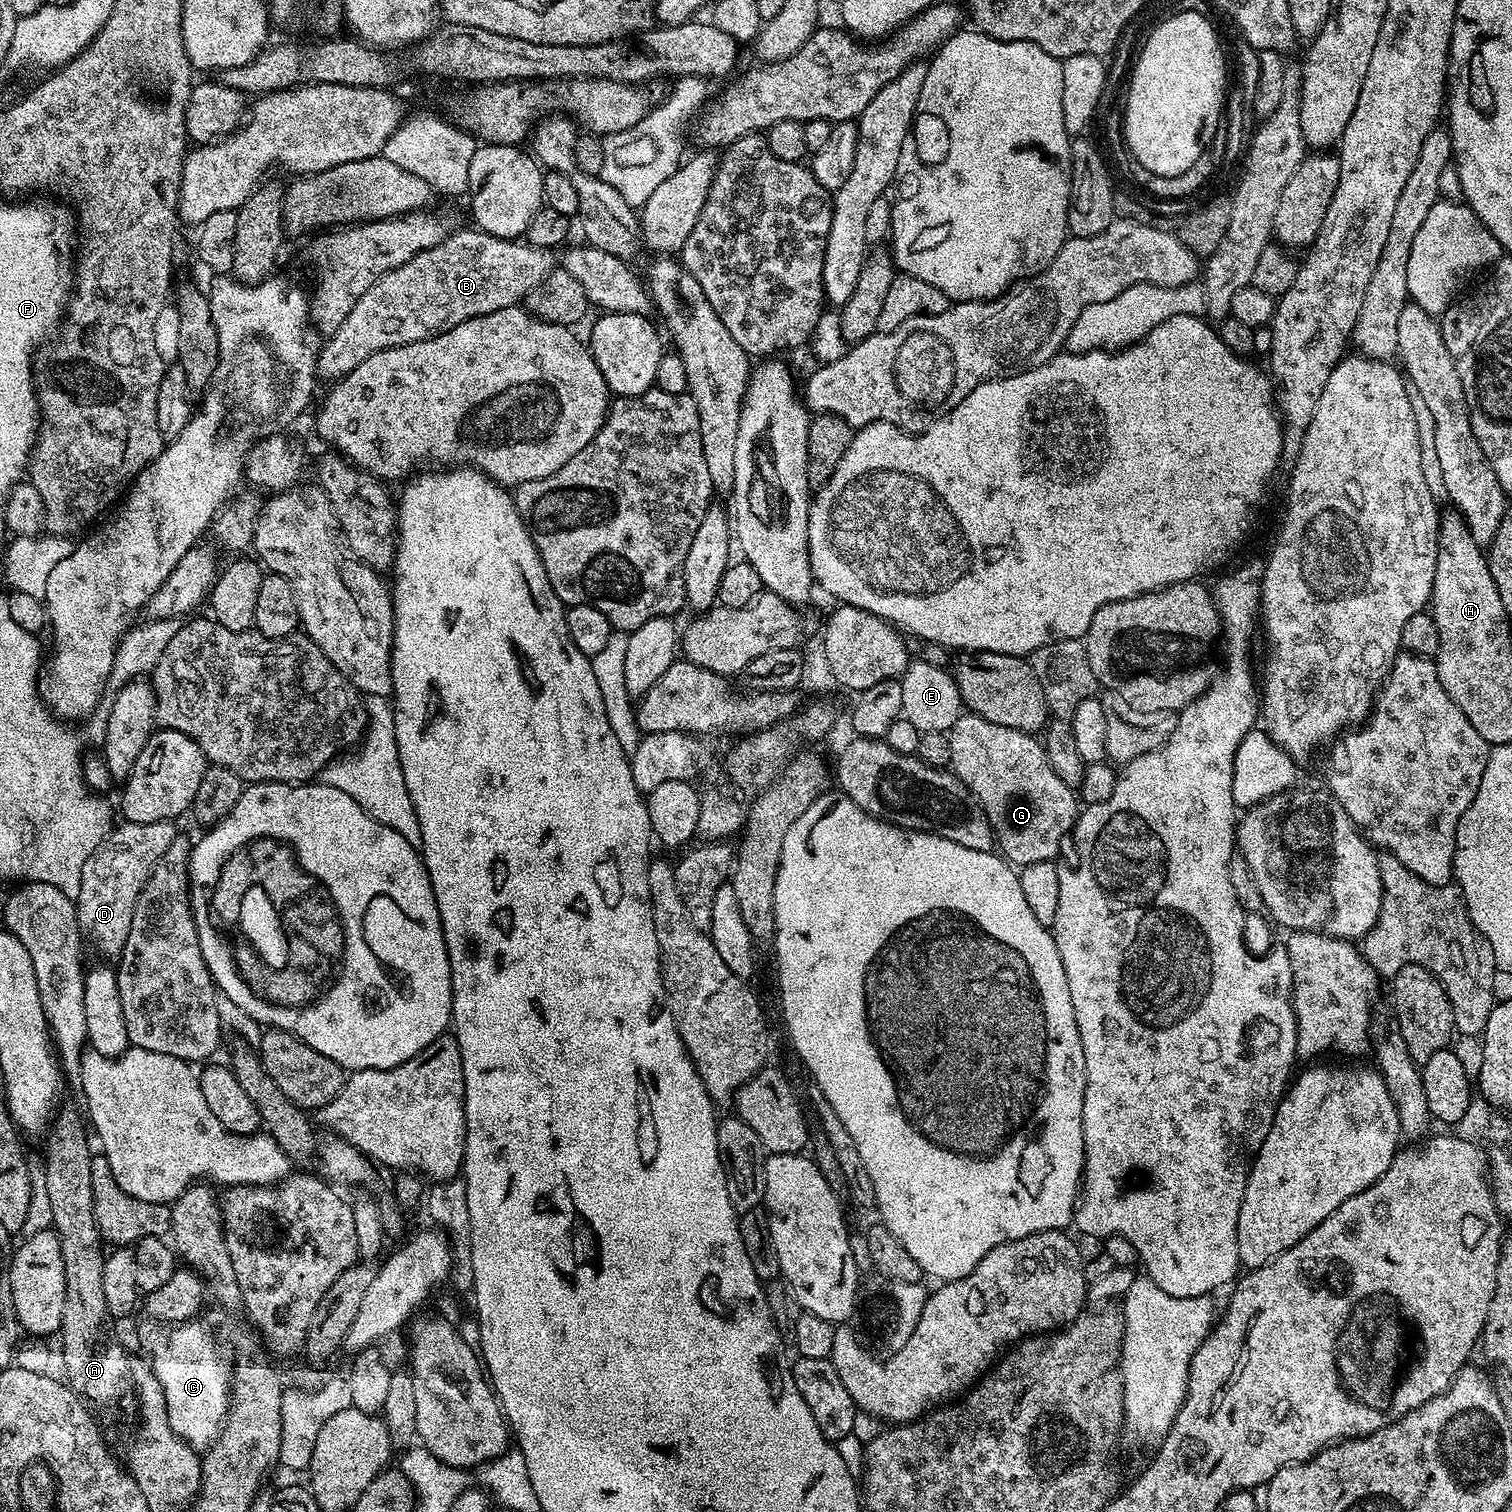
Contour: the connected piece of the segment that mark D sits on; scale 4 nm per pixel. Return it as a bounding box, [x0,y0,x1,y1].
[74,823,178,957]

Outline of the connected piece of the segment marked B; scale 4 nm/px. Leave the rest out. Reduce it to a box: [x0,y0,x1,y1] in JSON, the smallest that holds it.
[315,231,558,382]

